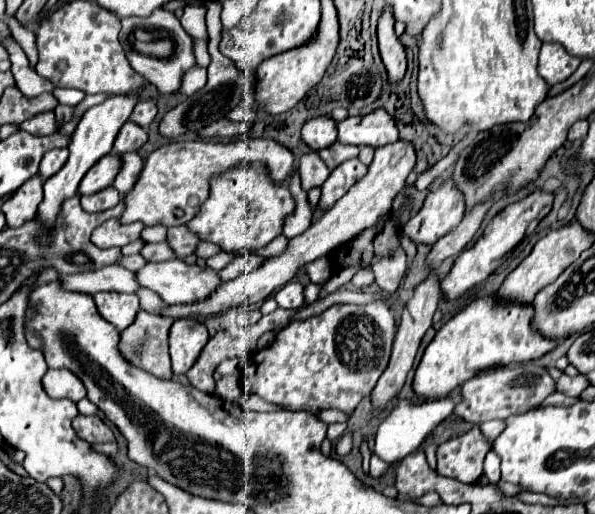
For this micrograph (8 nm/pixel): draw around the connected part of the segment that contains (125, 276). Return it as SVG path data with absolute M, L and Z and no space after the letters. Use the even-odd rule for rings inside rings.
M107 266L99 268L95 272L81 272L75 276L61 276L61 282L67 290L73 292L127 292L127 294L137 294L141 288L137 284L137 274L123 268L123 266Z

